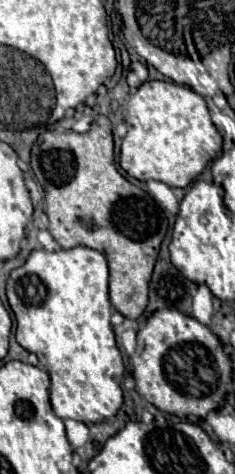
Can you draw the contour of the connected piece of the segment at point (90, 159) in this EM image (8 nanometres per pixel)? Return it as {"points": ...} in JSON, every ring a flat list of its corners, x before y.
{"points":[[98,116,86,134,46,130,38,136,32,148,32,170,46,192,46,216,50,220,48,230,62,248,74,248,78,244,94,248,108,258,110,266,110,302,126,318,140,318,148,304,148,284,158,258,160,244,164,240,164,214,148,192,130,184,114,166,114,140,112,126,106,116]]}

